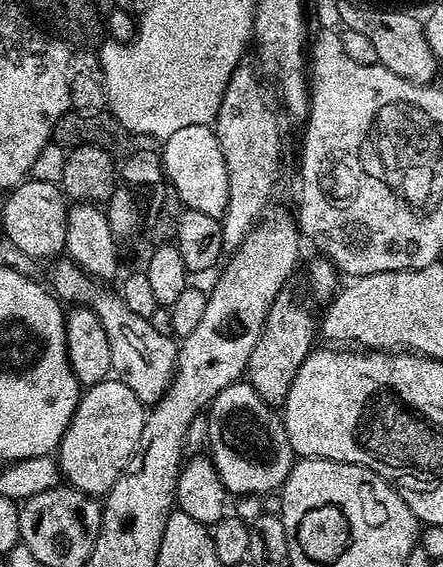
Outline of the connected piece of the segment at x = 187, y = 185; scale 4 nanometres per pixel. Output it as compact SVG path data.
M194 126L180 128L173 136L165 139L161 146L163 172L170 189L179 197L180 203L186 209L205 212L205 216L222 219L229 204L229 172L225 168L225 156L221 156L221 144L211 126Z

